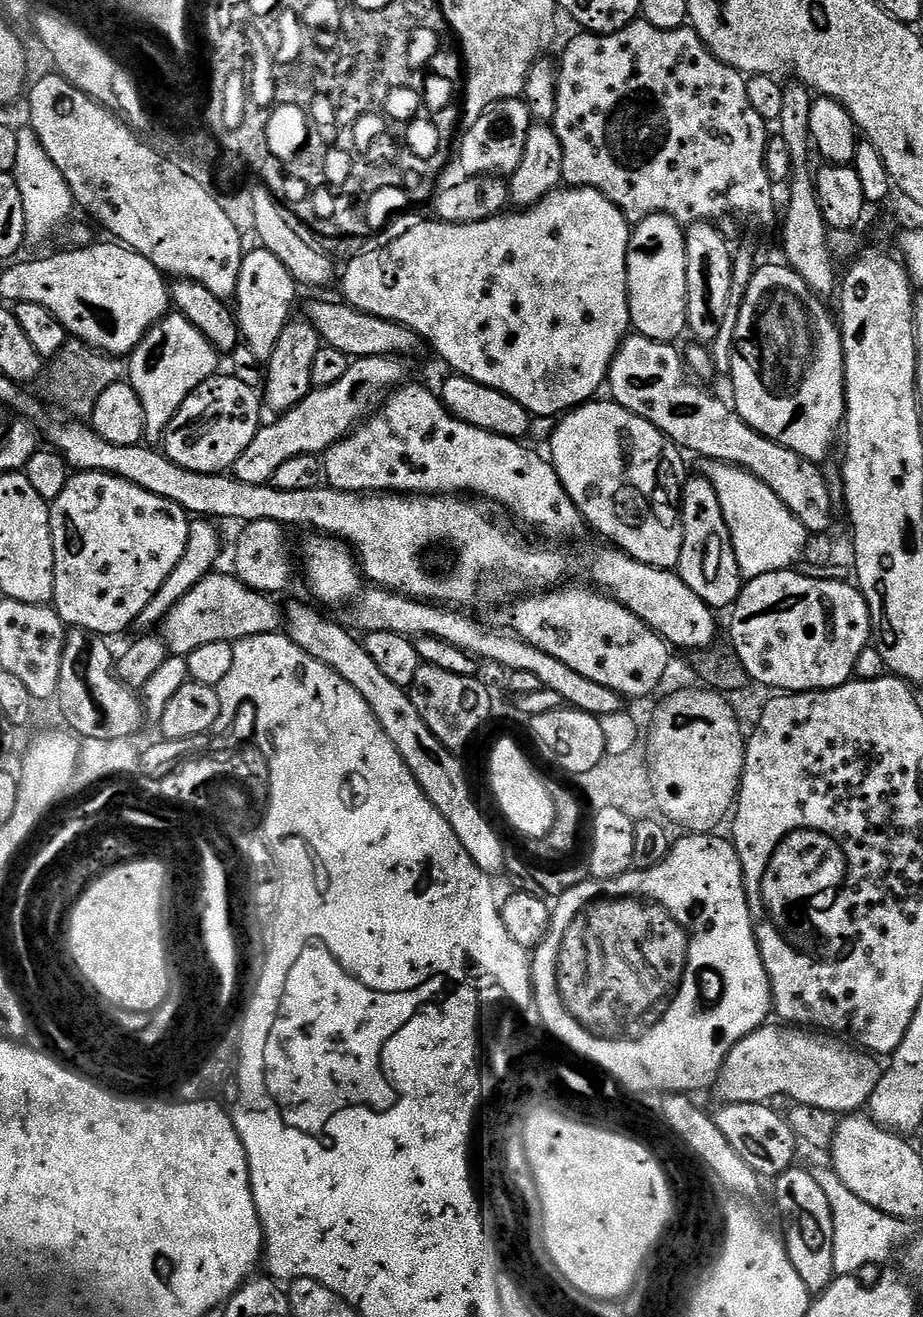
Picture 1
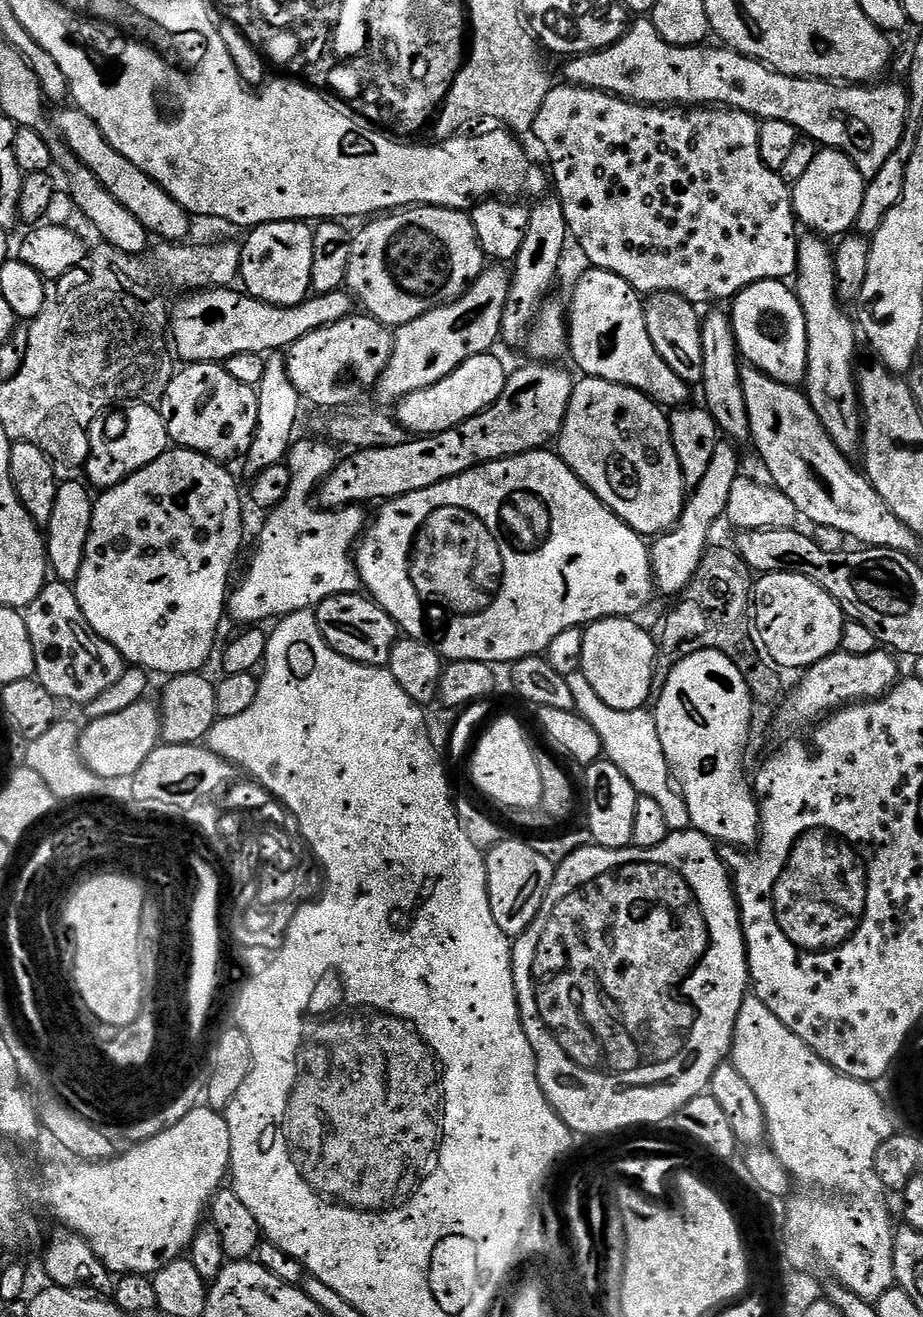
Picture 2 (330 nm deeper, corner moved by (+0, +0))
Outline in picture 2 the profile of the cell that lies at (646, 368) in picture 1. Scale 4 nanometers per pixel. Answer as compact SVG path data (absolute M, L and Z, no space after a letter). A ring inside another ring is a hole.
M589 267L572 288L572 305L566 308L570 360L581 368L584 376L602 378L646 394L654 403L668 410L687 405L690 386L654 350L650 330L646 330L645 301L618 274Z

